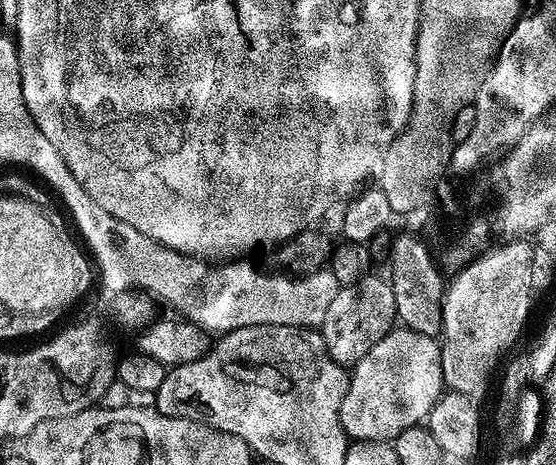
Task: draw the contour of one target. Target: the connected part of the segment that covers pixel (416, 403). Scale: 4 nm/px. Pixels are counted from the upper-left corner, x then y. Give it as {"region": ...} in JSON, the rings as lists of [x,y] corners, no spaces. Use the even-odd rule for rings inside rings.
{"region":[[[403,326],[393,327],[380,342],[353,365],[346,396],[340,407],[340,425],[353,441],[392,442],[406,429],[423,423],[444,390],[444,375],[440,366],[440,345],[435,337],[412,331]]]}

